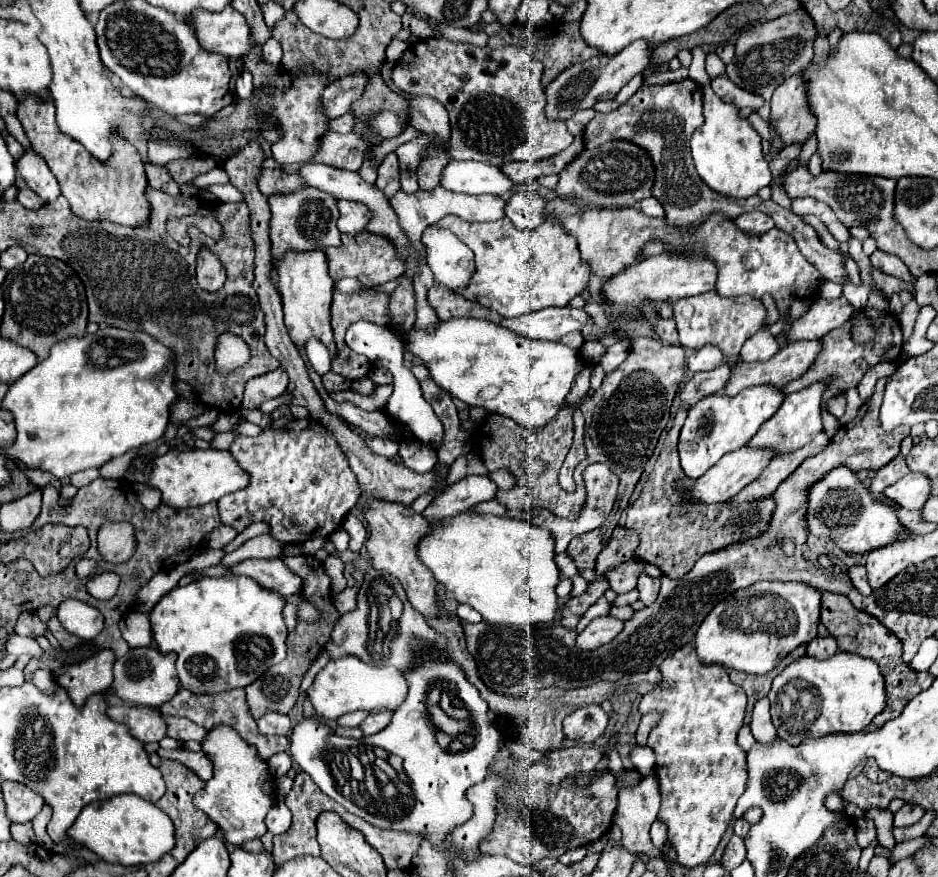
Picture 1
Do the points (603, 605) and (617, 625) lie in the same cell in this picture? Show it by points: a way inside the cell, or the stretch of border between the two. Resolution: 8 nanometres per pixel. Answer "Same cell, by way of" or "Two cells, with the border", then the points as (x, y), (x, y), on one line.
Two cells, with the border (578, 634), (585, 630), (585, 628), (587, 628), (587, 626), (593, 620), (595, 620), (595, 618), (601, 618), (601, 616), (608, 616), (612, 613)

